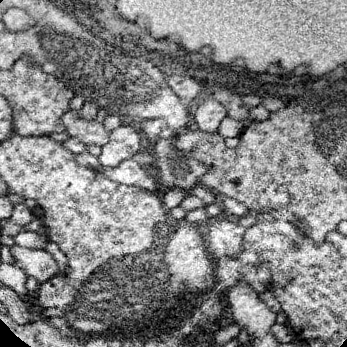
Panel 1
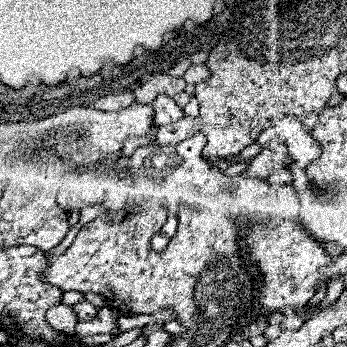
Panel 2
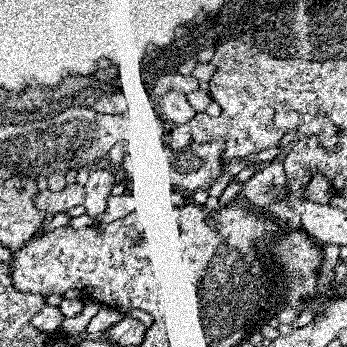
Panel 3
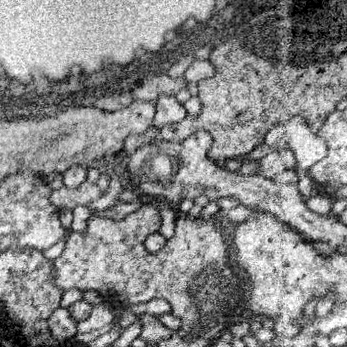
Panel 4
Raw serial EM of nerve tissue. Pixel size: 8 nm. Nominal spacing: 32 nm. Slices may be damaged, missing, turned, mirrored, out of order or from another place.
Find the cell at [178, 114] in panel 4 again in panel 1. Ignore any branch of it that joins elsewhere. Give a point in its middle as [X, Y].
[210, 114]

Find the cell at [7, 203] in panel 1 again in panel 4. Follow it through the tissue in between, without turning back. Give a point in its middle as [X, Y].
[64, 328]

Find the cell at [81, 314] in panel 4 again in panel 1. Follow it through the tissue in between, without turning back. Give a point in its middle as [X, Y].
[21, 215]

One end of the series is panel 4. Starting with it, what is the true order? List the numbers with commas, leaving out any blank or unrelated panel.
4, 2, 3, 1

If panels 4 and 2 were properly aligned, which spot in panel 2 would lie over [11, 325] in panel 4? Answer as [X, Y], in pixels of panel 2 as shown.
[7, 317]

